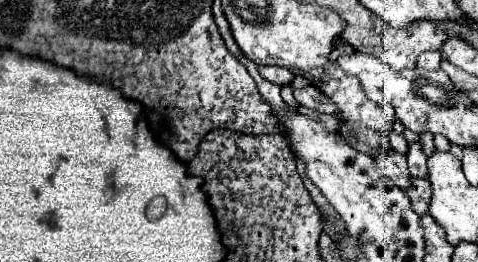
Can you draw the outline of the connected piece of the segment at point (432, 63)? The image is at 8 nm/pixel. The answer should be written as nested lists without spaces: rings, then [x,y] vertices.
[[[424,52],[420,58],[418,58],[418,66],[426,68],[426,70],[438,70],[440,68],[440,54],[438,52]]]

